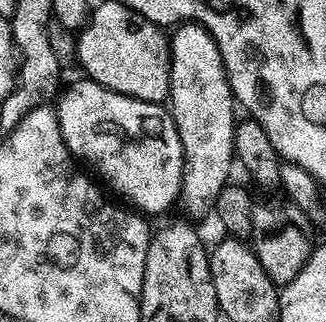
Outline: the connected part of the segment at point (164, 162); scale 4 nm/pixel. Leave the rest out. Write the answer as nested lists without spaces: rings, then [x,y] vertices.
[[[82,80],[83,82],[75,82],[67,91],[62,91],[61,97],[58,99],[59,106],[57,105],[57,113],[59,115],[59,127],[61,128],[61,136],[65,140],[65,144],[69,148],[69,152],[76,159],[88,162],[91,166],[96,166],[99,169],[99,174],[120,194],[123,198],[128,198],[130,205],[134,207],[136,211],[142,212],[144,215],[150,216],[150,214],[159,214],[162,210],[170,208],[171,204],[176,203],[177,197],[180,195],[183,187],[183,167],[177,164],[177,139],[175,136],[175,121],[171,118],[168,107],[158,102],[146,102],[145,100],[137,100],[136,98],[130,98],[124,94],[118,94],[113,92],[109,88],[105,88],[101,84],[92,82],[90,80]]]

